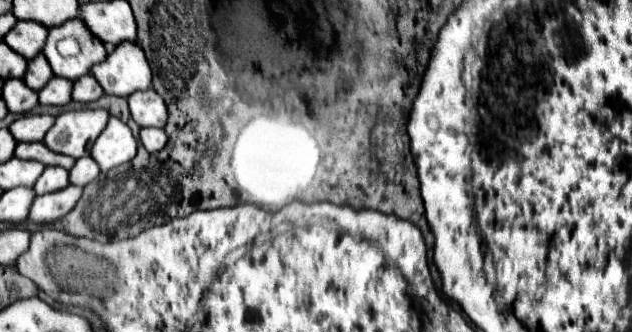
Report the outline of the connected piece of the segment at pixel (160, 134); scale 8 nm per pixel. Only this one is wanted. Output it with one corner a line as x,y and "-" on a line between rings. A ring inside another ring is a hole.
147,127
147,129
141,129
141,143
145,145
145,149
149,153
157,153
157,151
161,151
165,147
167,135
165,135
163,129
151,129
151,127

